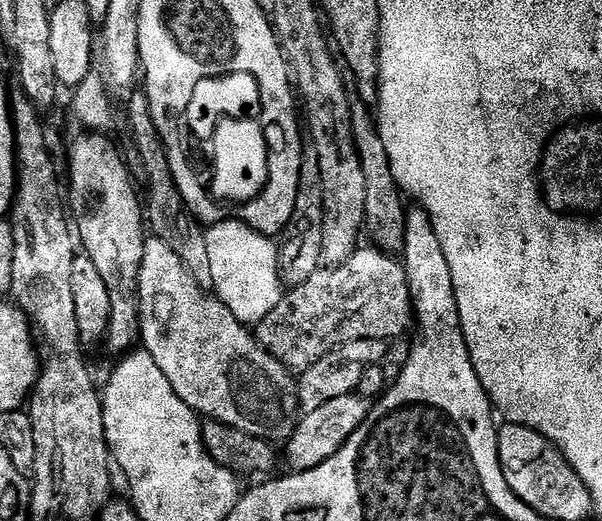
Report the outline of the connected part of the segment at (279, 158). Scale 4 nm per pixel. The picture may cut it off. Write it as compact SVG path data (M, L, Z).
M264 93L262 106L262 117L265 120L266 118L270 120L269 123L266 120L263 126L268 150L268 182L266 188L258 197L246 203L243 218L251 228L265 236L275 238L282 231L284 233L290 225L291 215L293 214L291 213L293 210L292 192L297 192L301 188L303 140L305 144L305 138L304 135L303 138L301 136L303 128L300 119L298 122L294 113L295 108L297 110L297 98L294 93L292 95Z

